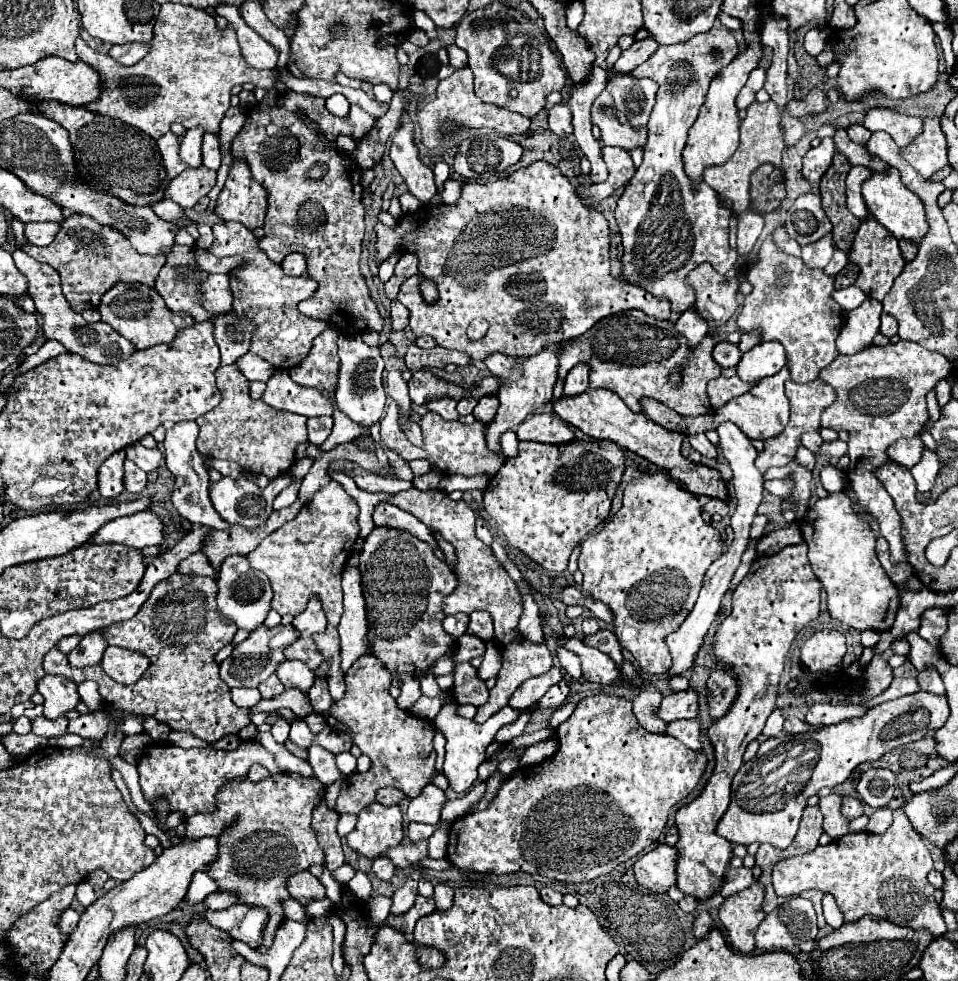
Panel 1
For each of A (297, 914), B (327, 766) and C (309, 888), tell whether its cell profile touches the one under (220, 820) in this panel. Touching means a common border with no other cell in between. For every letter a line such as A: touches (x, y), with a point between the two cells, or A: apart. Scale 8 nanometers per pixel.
A: touches (283, 907)
B: touches (319, 780)
C: touches (291, 876)

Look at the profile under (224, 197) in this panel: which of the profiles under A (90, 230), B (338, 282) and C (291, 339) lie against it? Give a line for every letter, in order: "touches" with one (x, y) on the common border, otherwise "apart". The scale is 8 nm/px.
A: apart
B: touches (257, 183)
C: touches (237, 221)

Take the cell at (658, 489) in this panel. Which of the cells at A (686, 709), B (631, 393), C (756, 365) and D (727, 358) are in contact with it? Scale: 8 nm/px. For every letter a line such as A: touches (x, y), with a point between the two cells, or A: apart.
A: apart
B: apart
C: apart
D: apart

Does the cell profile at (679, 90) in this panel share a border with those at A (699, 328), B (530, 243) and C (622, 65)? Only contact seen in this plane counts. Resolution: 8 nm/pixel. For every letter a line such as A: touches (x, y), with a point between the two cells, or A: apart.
A: touches (684, 311)
B: touches (651, 294)
C: touches (645, 60)

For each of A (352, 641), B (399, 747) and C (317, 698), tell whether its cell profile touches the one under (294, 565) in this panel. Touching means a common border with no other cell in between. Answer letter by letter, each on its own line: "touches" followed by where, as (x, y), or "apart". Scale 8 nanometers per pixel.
A: touches (339, 620)
B: touches (345, 689)
C: touches (328, 690)

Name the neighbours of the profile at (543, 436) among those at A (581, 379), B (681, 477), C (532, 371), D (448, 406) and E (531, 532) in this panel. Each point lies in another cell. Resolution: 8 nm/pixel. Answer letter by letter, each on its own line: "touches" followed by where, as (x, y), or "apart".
A: apart
B: touches (561, 418)
C: touches (523, 420)
D: apart
E: touches (546, 443)

